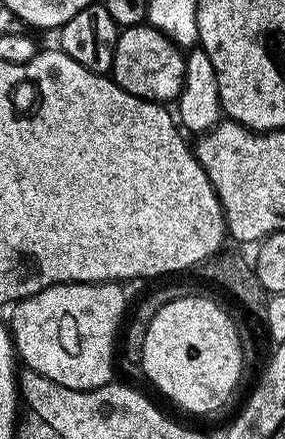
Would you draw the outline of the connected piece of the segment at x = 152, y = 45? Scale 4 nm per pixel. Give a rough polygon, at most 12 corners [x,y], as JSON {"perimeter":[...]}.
{"perimeter":[[145,22],[116,37],[111,79],[175,101],[185,53]]}

